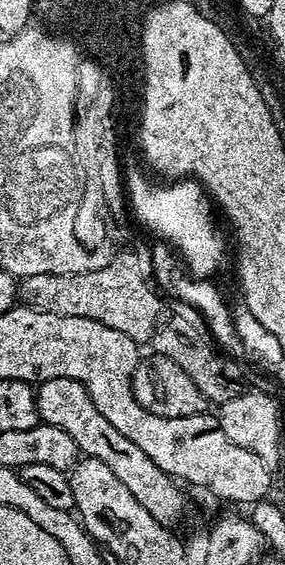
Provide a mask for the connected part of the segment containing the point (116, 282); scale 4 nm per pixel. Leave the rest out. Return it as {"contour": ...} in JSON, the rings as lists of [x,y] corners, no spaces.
{"contour":[[[135,244],[128,255],[119,252],[108,267],[87,273],[68,275],[32,275],[20,285],[20,297],[27,306],[43,309],[52,315],[96,319],[120,335],[139,343],[149,342],[154,336],[158,316],[162,314],[163,294],[154,279],[150,249]]]}

